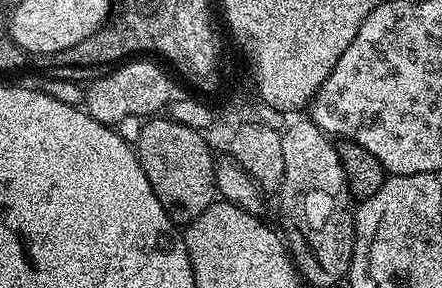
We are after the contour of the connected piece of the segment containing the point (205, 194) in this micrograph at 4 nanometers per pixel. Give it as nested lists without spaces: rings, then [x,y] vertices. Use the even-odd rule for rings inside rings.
[[[154,116],[150,122],[138,134],[138,146],[136,142],[136,153],[138,163],[148,178],[148,184],[152,186],[152,192],[160,200],[160,204],[166,209],[166,215],[175,224],[188,224],[200,216],[216,200],[215,167],[216,158],[210,155],[210,146],[205,142],[203,131],[193,130],[191,127],[178,123],[168,116]]]

